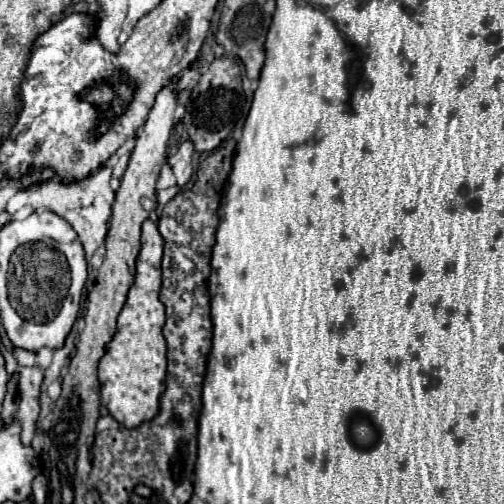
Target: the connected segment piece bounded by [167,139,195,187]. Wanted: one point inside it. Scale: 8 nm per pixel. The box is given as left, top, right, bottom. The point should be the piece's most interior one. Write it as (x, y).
(180, 162)

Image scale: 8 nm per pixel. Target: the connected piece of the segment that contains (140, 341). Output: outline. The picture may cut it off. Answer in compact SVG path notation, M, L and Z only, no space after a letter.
M147 219L141 233L141 251L137 257L135 283L127 293L127 301L117 317L117 331L105 347L105 355L99 361L101 403L109 409L121 425L133 429L145 421L151 421L159 413L159 397L165 389L167 371L167 343L163 337L165 307L159 301L161 289L161 255L163 237L157 225Z

